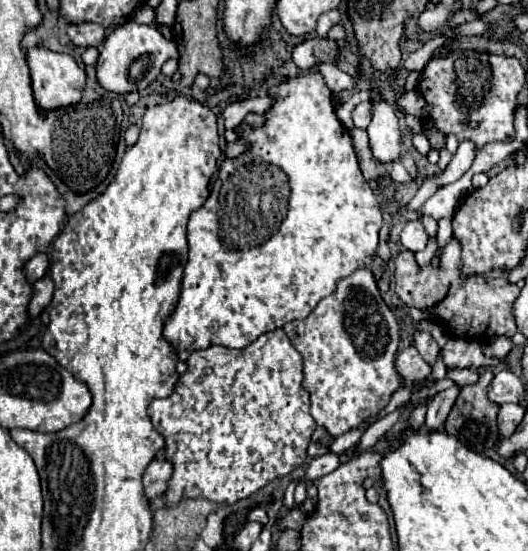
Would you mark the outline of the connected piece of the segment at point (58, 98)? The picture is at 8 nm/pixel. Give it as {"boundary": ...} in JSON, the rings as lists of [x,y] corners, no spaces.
{"boundary":[[[34,48],[26,50],[30,74],[32,74],[32,88],[34,98],[40,110],[54,110],[70,104],[78,104],[86,86],[86,72],[70,54],[58,54],[46,48]]]}

